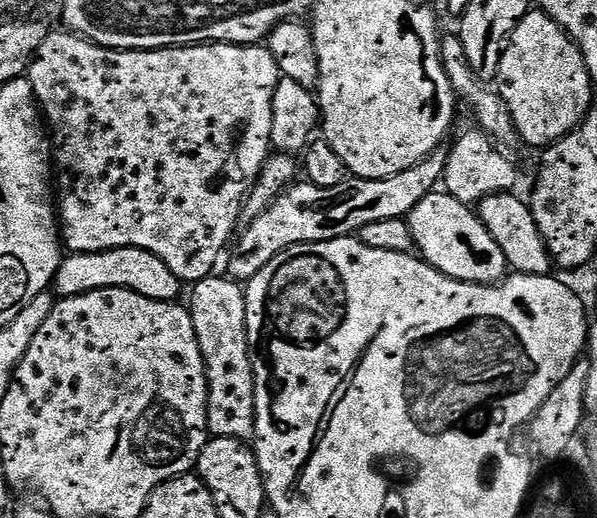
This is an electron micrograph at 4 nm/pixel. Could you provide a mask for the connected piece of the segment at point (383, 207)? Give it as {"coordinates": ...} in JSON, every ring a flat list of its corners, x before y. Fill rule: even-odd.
{"coordinates":[[447,147,430,151,412,168,397,173,394,177,386,178,356,178,347,177,344,184,335,188,320,189,307,182,298,182,291,185,280,197,277,198,260,216,251,219,250,225,241,236,238,244,233,247,233,254,228,262,227,275,237,282,247,282,254,278,268,261,277,256,280,251,288,247,298,246,306,242,326,242,329,239,349,237,361,230,365,224,376,223,379,220,390,220,409,217,412,208,424,198,433,193,441,183,446,171]]}

